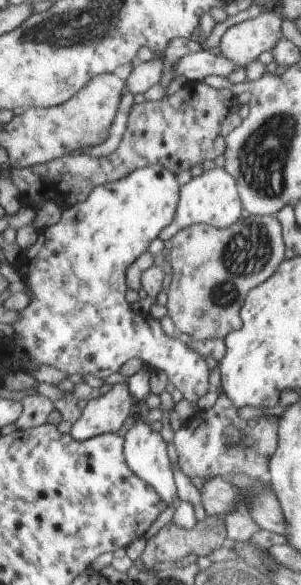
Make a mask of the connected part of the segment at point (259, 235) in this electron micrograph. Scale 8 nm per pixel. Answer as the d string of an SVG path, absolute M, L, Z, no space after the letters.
M250 215L241 218L236 224L219 229L206 223L188 226L168 242L172 280L167 292L168 316L175 324L178 334L185 332L196 341L225 339L230 333L242 328L240 312L246 295L258 284L268 280L278 265L284 260L284 234L281 222L275 217Z

